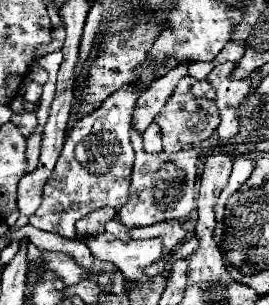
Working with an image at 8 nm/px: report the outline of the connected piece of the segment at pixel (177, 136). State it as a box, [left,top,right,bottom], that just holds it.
[156,77,220,153]

